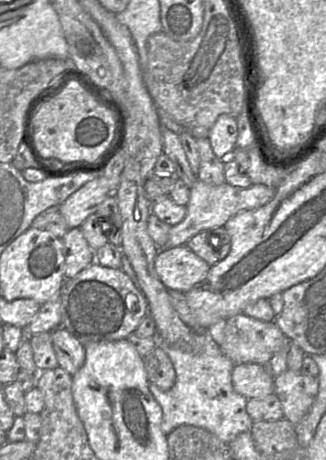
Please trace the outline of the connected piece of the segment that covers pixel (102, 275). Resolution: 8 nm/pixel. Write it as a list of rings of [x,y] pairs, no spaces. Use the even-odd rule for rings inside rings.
[[[93,262],[75,277],[66,279],[60,290],[60,327],[72,334],[85,347],[90,343],[126,339],[135,332],[141,320],[149,314],[149,304],[137,285],[122,269],[112,269]]]

